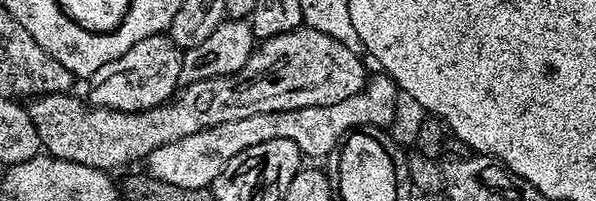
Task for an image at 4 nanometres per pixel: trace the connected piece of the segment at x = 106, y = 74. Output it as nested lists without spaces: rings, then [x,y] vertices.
[[[156,34],[138,40],[128,52],[103,64],[88,77],[87,103],[91,107],[116,109],[119,112],[144,112],[170,100],[179,87],[183,55],[172,39]]]

